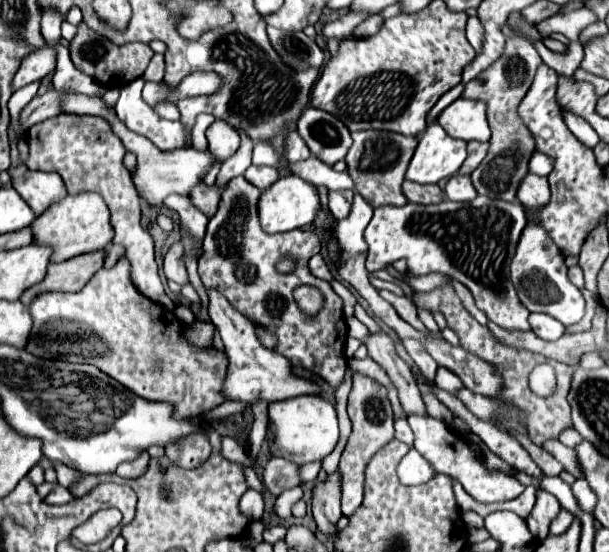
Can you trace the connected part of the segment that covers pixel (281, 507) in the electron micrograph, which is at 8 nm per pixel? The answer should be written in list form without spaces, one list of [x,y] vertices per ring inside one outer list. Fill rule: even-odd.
[[[295,486],[295,488],[289,488],[285,492],[281,492],[275,500],[275,512],[281,520],[289,520],[293,514],[291,514],[291,506],[303,498],[303,490],[301,486]]]

